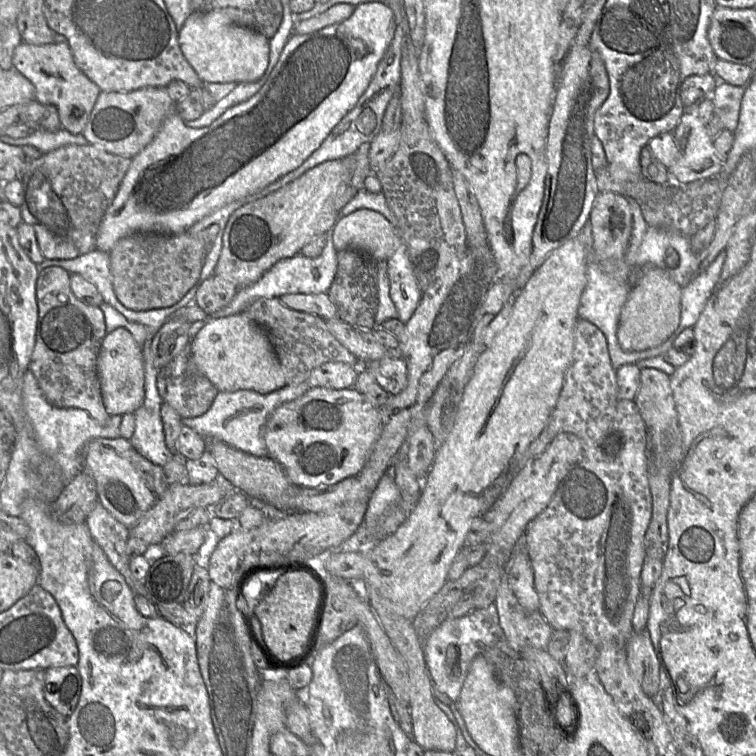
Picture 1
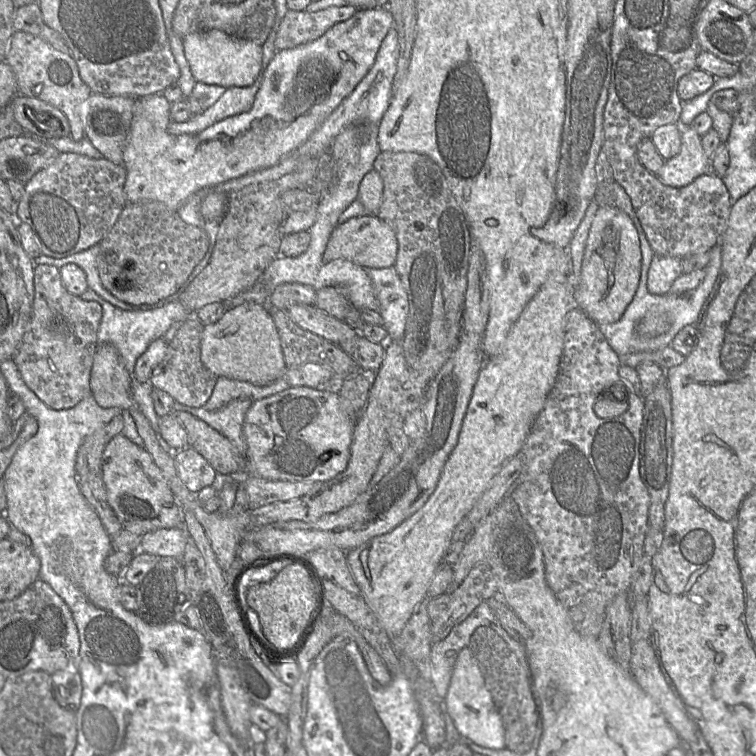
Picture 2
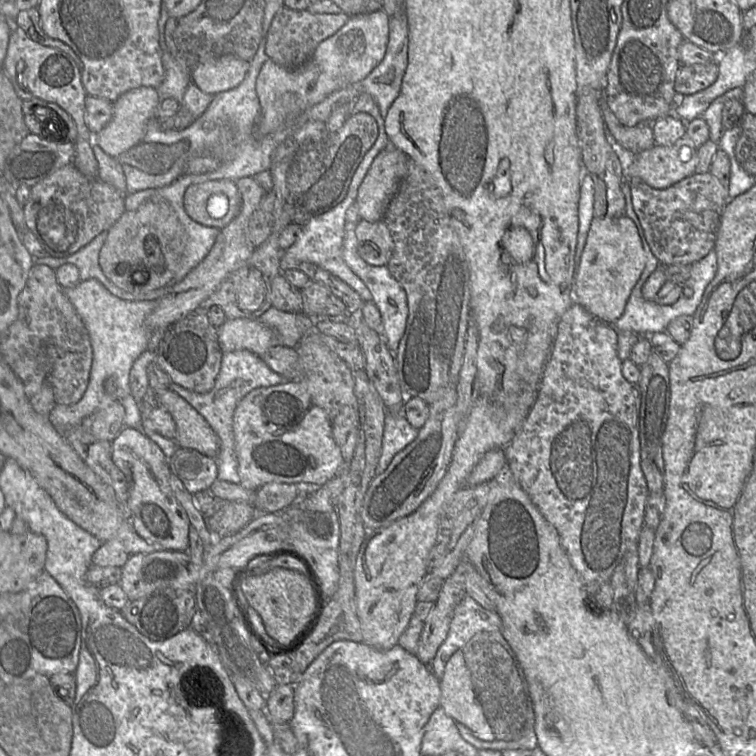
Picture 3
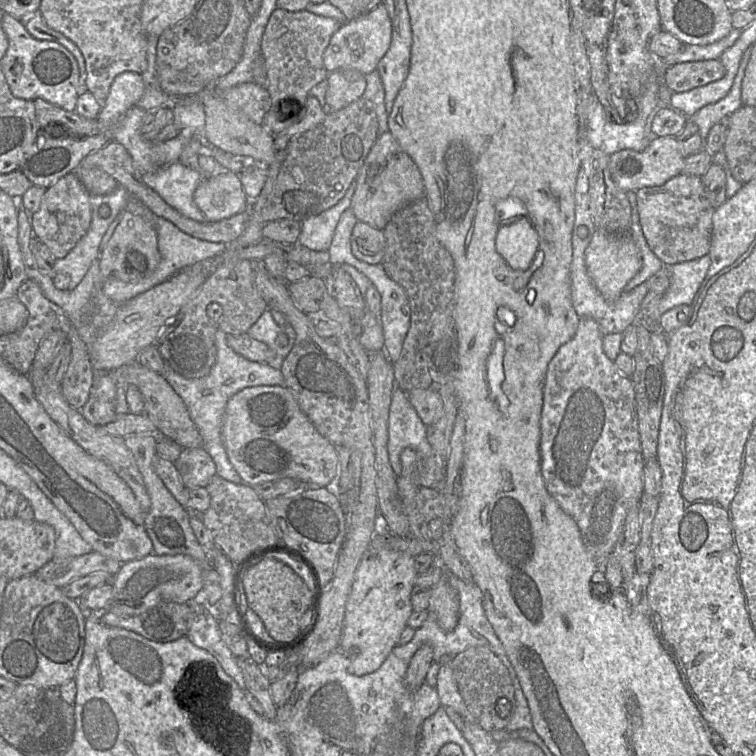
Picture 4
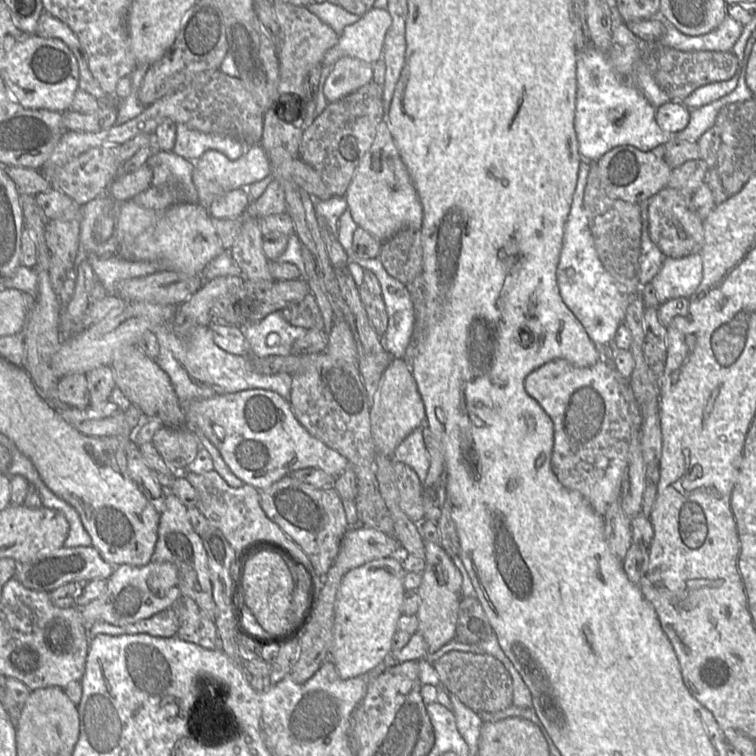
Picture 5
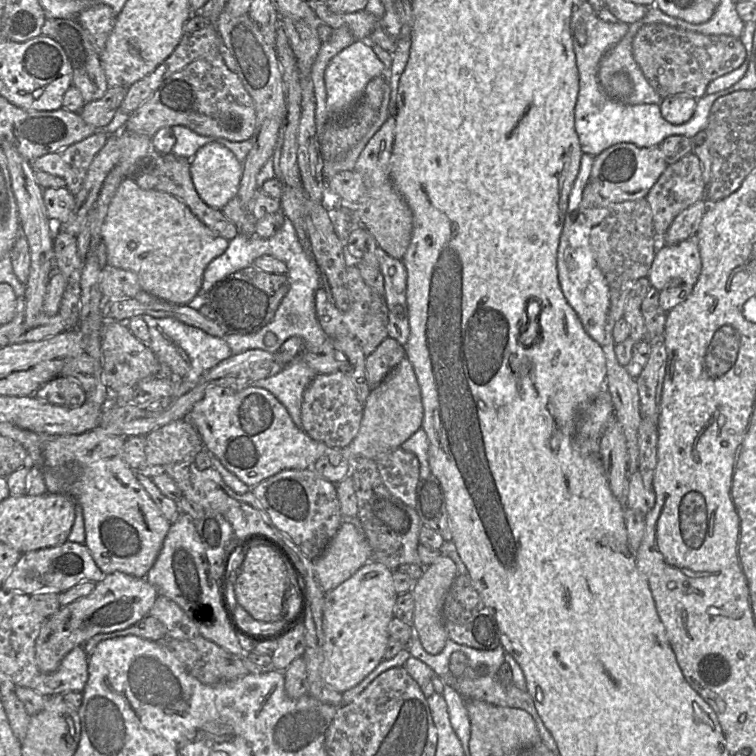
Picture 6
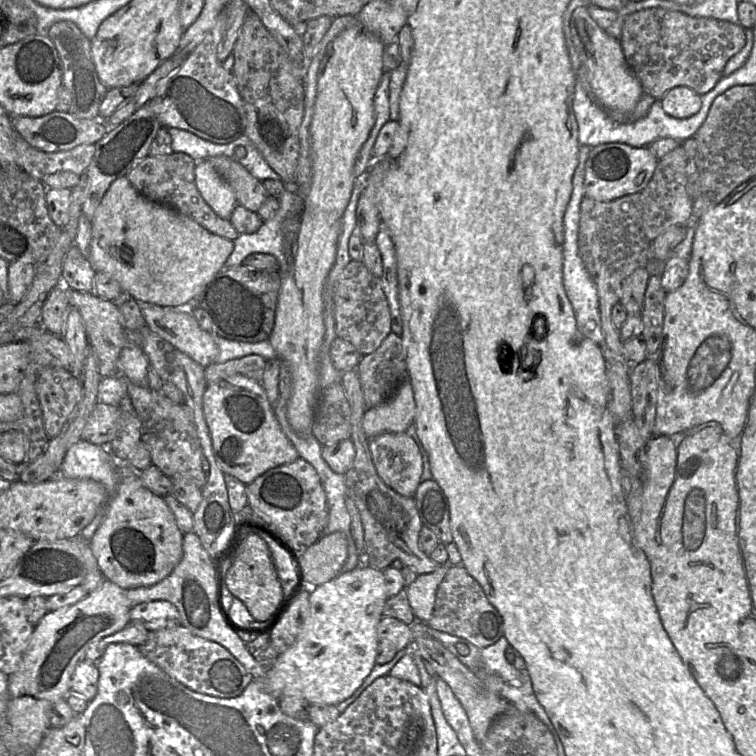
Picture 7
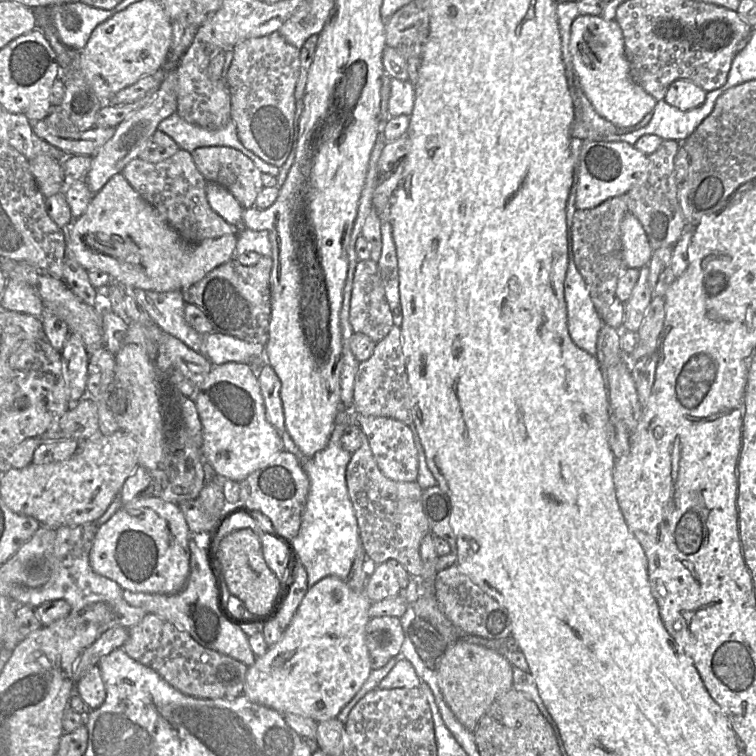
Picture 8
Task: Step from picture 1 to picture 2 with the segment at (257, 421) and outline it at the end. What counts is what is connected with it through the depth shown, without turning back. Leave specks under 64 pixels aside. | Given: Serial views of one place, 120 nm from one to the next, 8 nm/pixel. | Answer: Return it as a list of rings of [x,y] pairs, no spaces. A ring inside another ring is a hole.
[[[218,377],[217,384],[209,400],[201,407],[189,407],[175,401],[175,412],[189,412],[202,421],[206,422],[212,428],[219,431],[232,441],[237,449],[246,457],[247,444],[243,433],[244,418],[248,409],[258,400],[282,392],[291,385],[285,377],[280,377],[267,386],[257,386],[249,382]]]

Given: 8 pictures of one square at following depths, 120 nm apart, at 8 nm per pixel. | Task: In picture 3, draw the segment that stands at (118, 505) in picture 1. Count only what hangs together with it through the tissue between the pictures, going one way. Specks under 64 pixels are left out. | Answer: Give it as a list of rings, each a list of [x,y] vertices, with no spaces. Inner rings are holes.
[[[125,427],[112,441],[112,461],[122,471],[128,483],[128,519],[135,532],[146,541],[160,545],[162,551],[188,551],[190,521],[172,491],[169,459],[160,447],[142,431]]]

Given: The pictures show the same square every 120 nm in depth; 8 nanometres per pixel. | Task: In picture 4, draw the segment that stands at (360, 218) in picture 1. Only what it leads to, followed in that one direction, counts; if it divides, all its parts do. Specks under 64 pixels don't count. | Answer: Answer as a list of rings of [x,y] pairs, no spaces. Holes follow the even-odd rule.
[[[358,221],[351,234],[351,251],[359,260],[368,264],[381,263],[386,249],[386,240],[382,230]]]

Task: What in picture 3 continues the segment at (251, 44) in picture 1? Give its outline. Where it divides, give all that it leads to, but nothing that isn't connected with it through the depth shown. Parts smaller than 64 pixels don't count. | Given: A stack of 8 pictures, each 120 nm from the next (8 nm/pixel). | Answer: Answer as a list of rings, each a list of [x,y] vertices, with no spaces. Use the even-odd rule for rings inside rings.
[[[226,54],[195,66],[190,76],[203,92],[211,95],[237,87],[245,78],[250,62]]]

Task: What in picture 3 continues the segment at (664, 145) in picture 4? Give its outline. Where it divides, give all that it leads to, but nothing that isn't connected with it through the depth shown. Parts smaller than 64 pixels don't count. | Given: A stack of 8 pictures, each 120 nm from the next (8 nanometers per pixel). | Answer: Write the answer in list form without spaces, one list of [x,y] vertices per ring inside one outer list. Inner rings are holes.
[[[686,134],[670,146],[655,144],[634,155],[627,178],[638,177],[654,188],[668,188],[696,173],[697,149]]]

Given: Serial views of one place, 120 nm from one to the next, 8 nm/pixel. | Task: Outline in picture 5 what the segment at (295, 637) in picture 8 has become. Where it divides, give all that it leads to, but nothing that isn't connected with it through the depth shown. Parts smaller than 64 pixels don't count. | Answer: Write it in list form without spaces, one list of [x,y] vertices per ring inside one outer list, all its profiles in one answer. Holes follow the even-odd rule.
[[[386,557],[351,569],[343,576],[336,596],[330,652],[330,659],[341,678],[349,679],[365,674],[391,654],[397,622],[403,615],[405,574],[400,559]]]

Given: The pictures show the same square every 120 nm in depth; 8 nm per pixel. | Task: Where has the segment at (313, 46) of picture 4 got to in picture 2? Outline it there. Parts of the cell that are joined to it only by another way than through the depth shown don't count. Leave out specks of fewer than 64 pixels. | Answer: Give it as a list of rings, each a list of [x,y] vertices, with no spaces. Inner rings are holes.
[[[351,5],[329,7],[317,12],[288,9],[276,36],[276,52],[318,39],[335,24],[350,19],[356,11]]]

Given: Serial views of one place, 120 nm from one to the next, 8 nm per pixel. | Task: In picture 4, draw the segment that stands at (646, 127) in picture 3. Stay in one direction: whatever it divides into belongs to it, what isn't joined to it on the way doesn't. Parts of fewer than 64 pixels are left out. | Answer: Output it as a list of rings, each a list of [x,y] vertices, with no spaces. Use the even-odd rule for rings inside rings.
[[[587,44],[587,52],[591,66],[592,86],[597,99],[602,103],[605,111],[612,114],[611,118],[614,121],[625,123],[612,102],[606,47]]]

